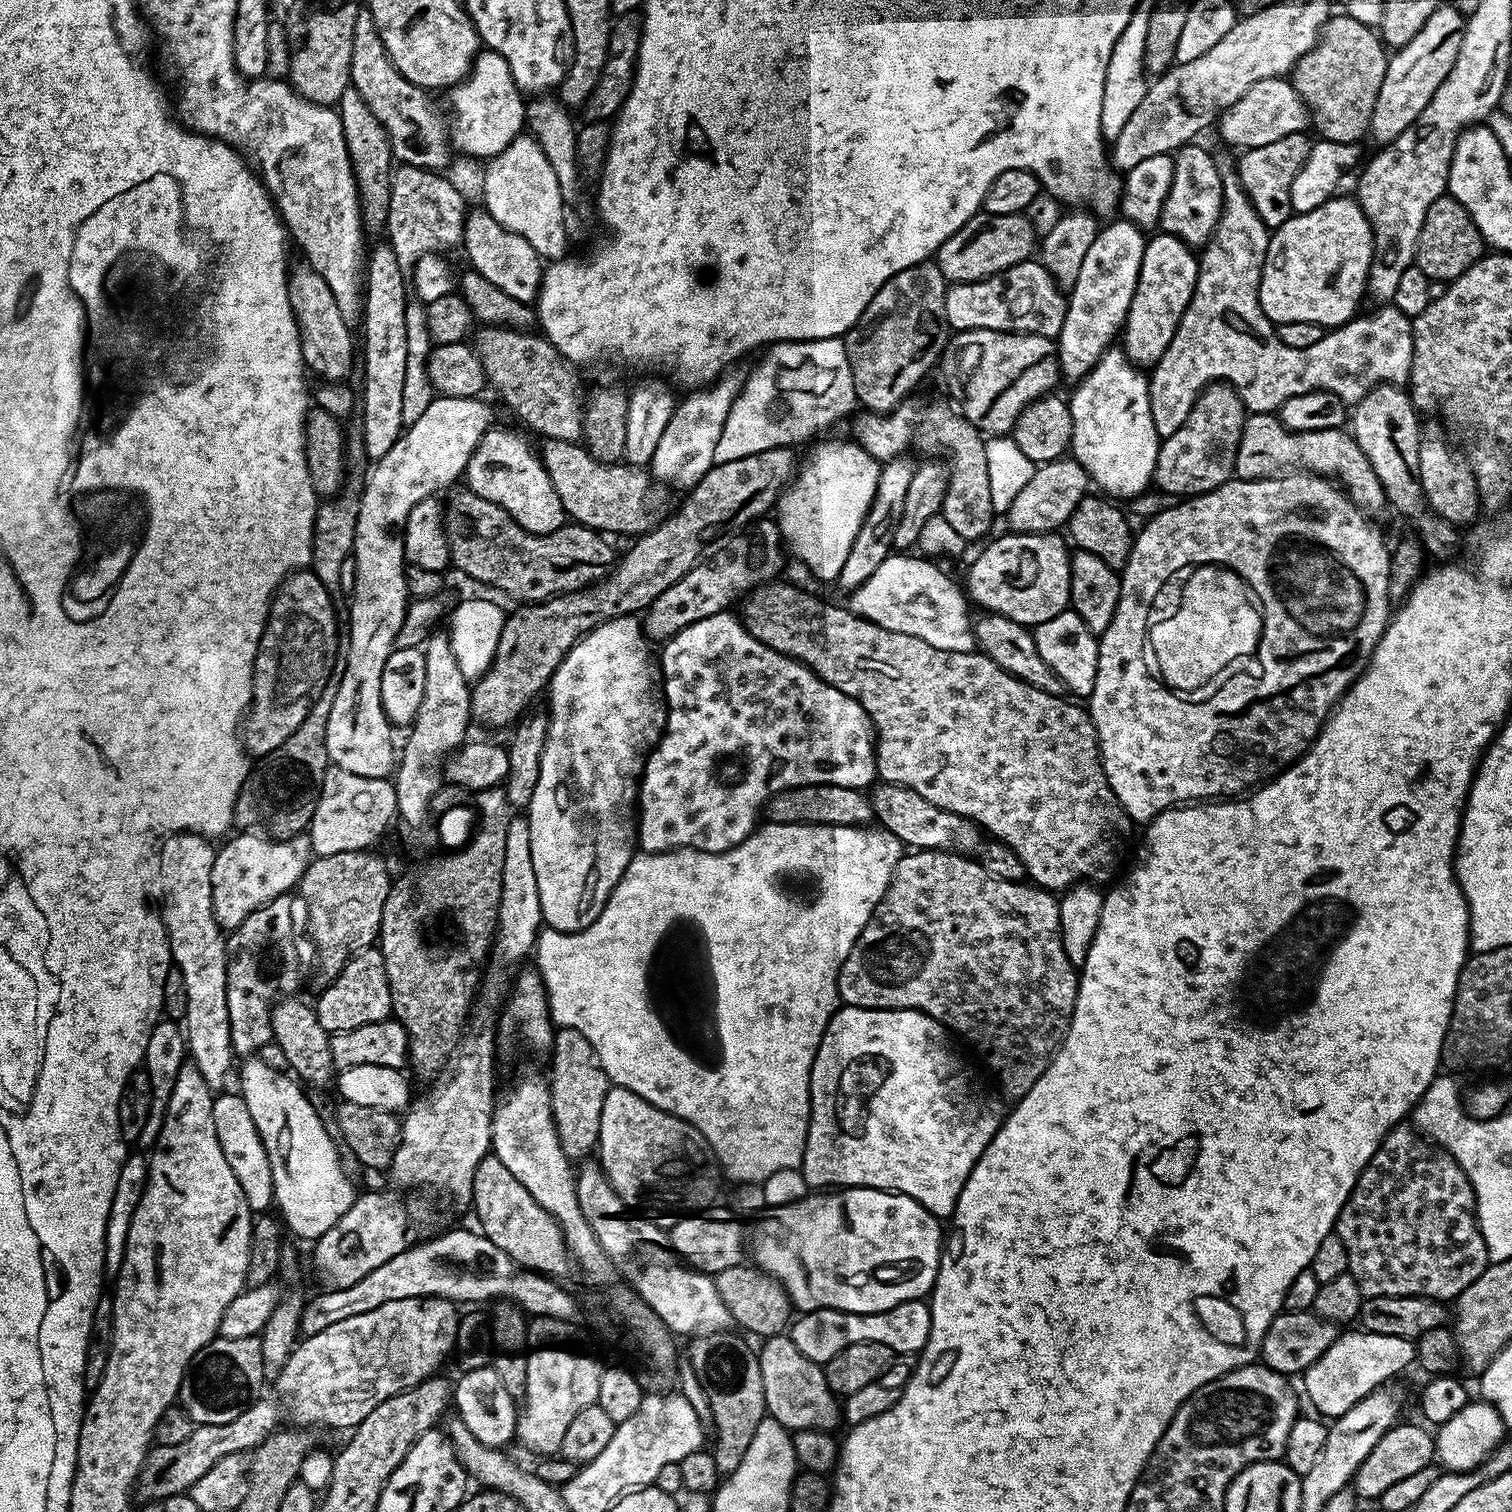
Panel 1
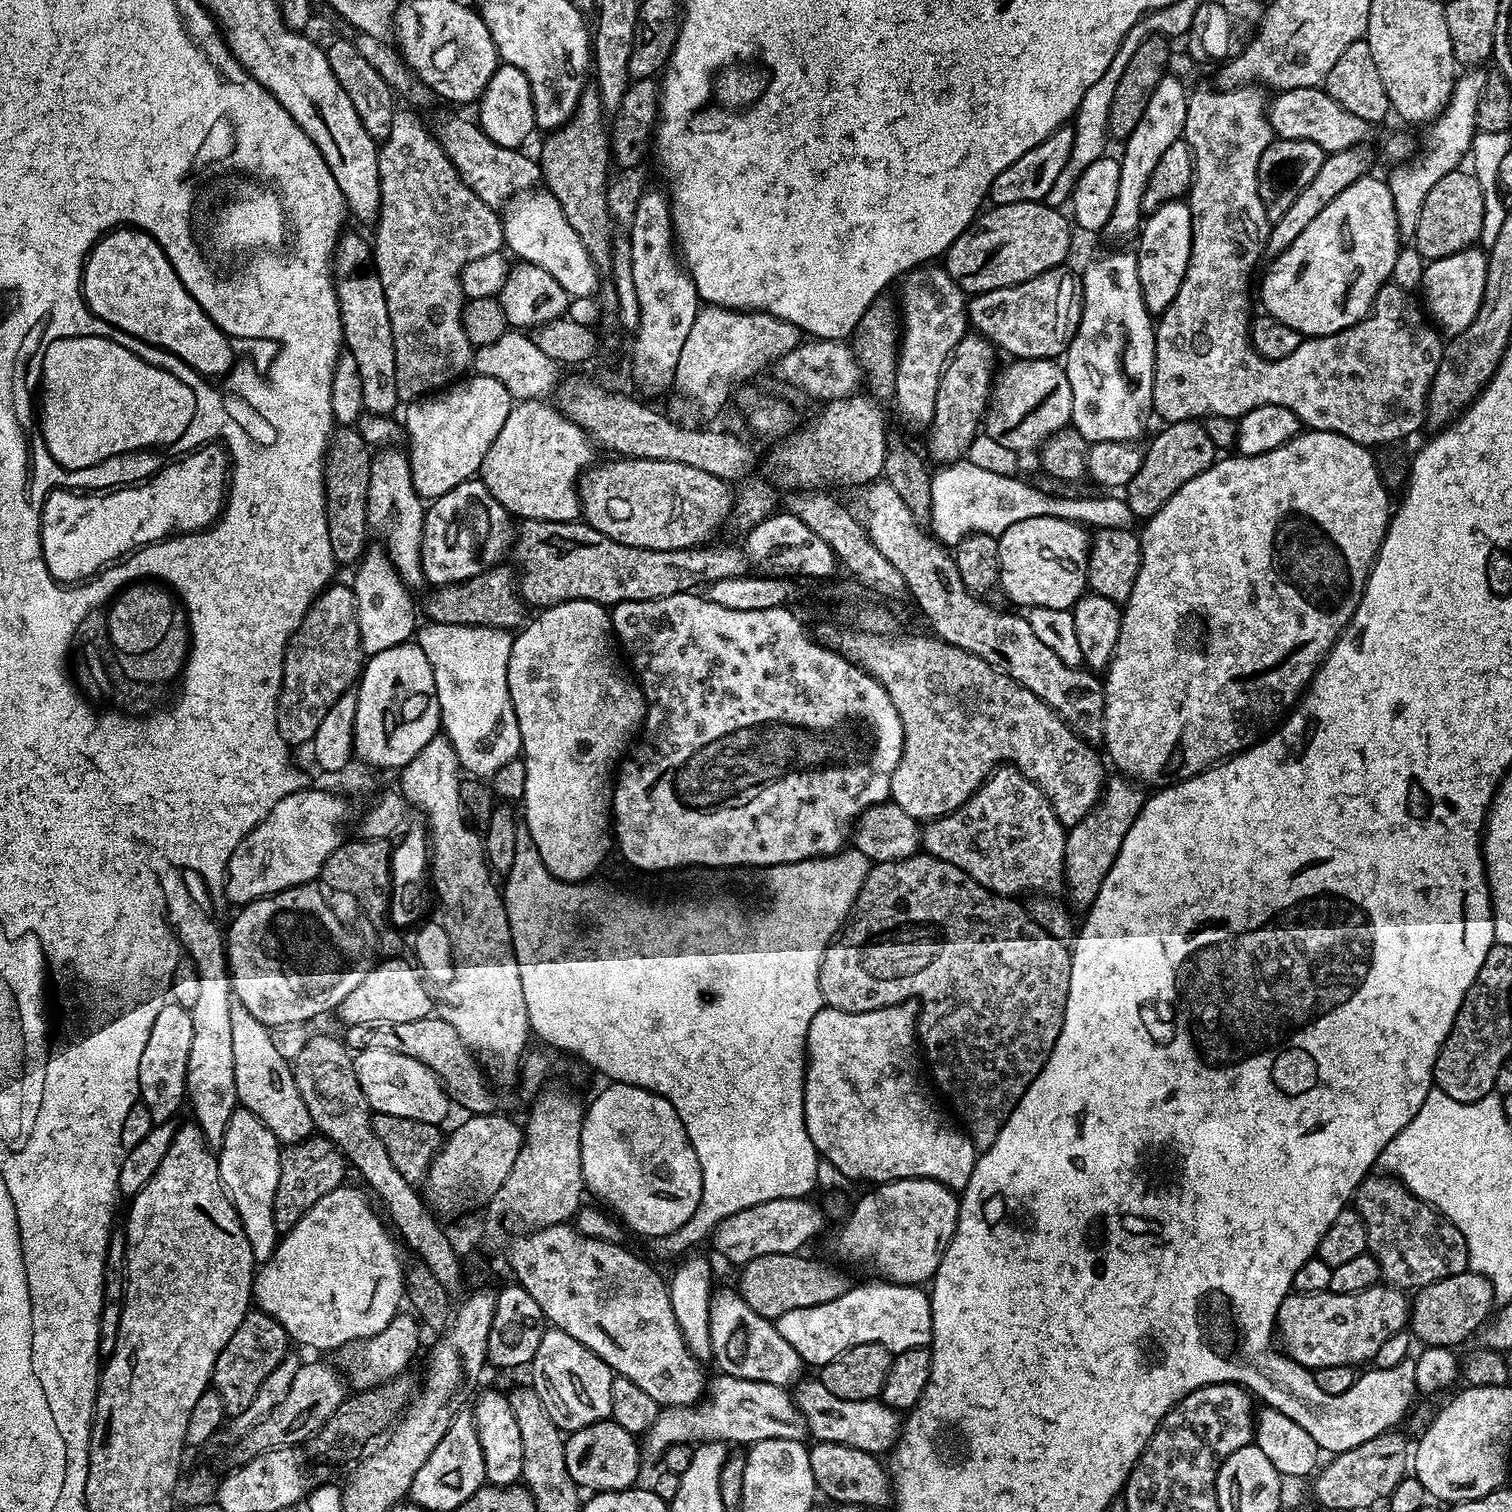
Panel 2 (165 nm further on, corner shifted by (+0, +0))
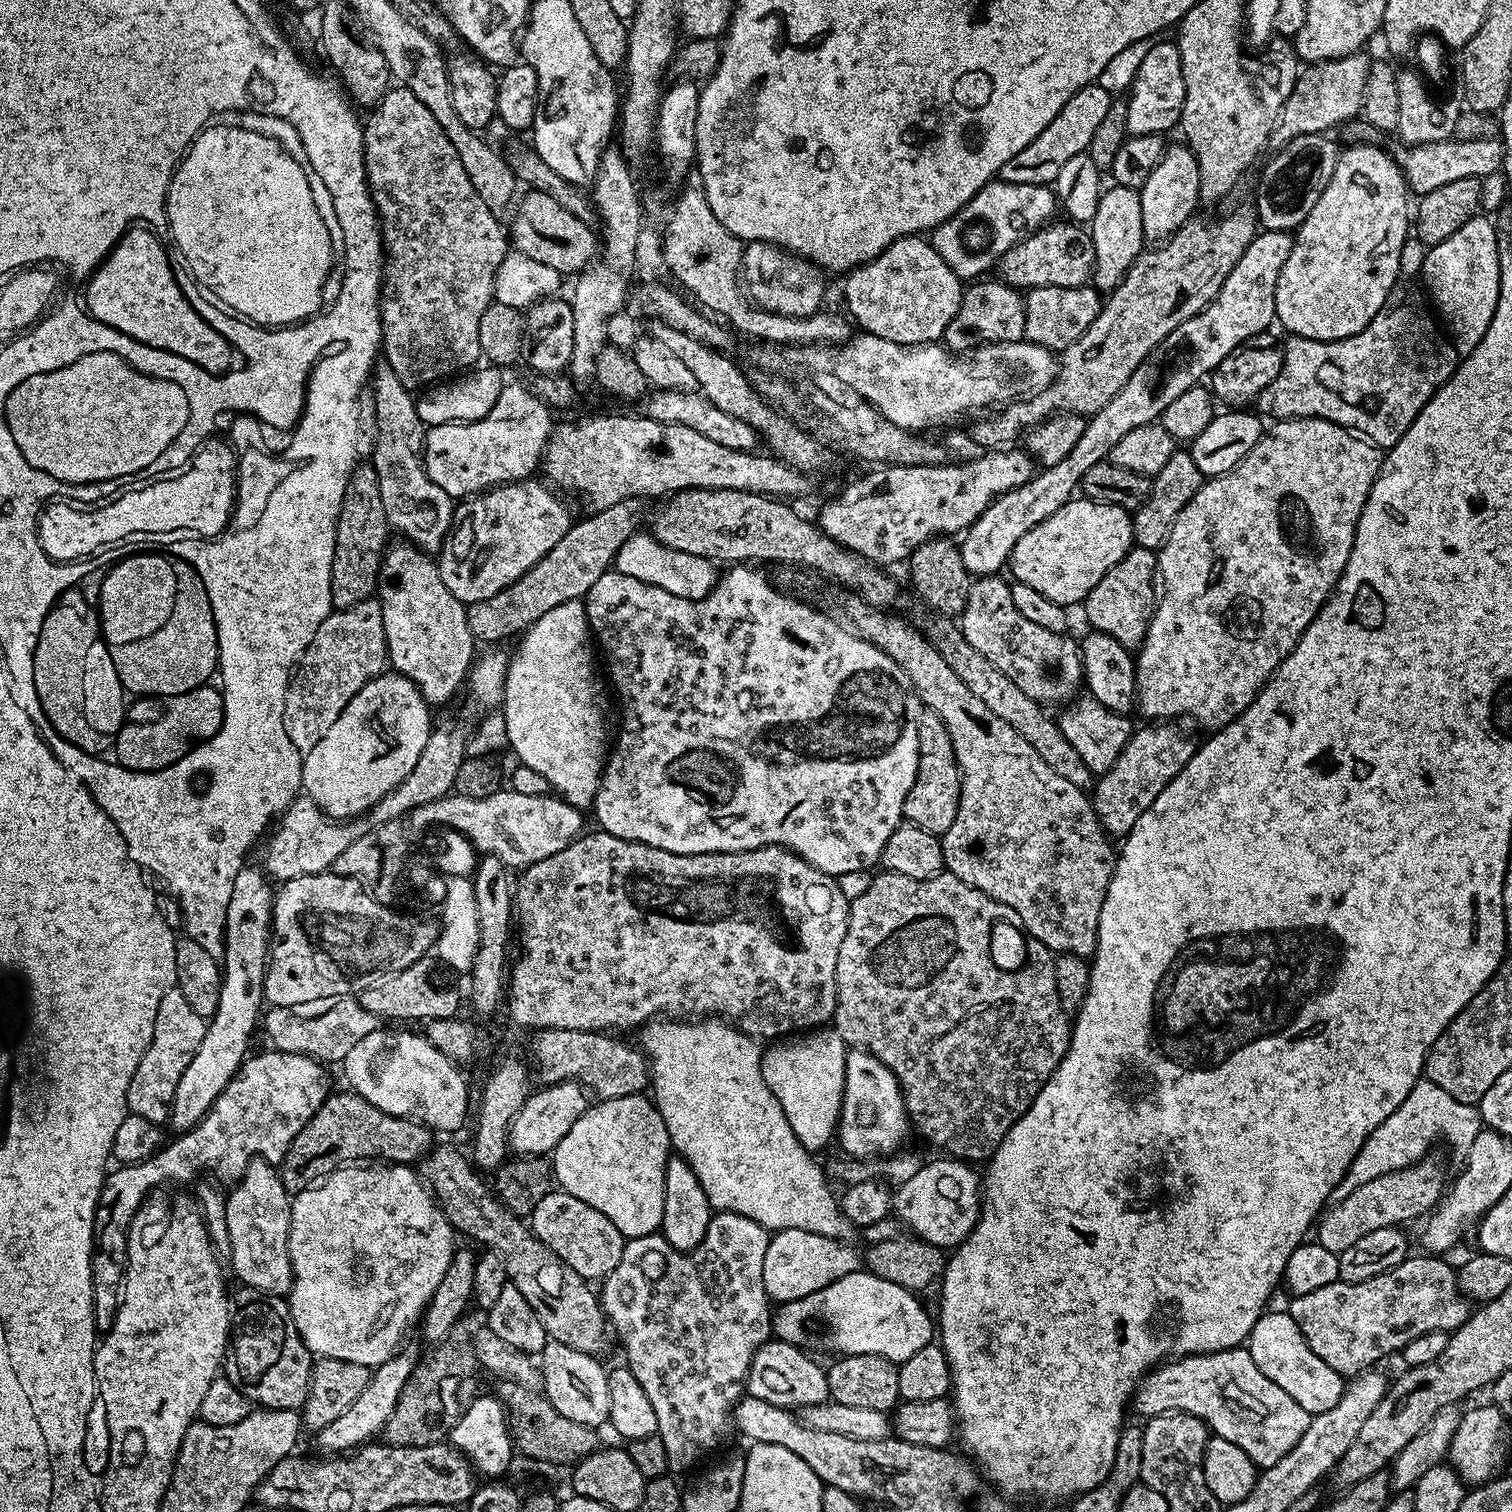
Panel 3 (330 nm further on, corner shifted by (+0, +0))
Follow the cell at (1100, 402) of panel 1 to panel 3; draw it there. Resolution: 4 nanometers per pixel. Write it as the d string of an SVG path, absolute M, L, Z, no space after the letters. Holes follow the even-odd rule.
M1121 184L1105 187L1100 193L1098 210L1090 222L1090 235L1096 255L1095 268L1091 279L1101 293L1111 293L1121 282L1130 266L1140 257L1146 241L1142 230L1142 202L1139 191Z

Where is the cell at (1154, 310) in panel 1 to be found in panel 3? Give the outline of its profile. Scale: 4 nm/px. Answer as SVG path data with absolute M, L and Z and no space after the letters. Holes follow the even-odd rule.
M1183 143L1165 147L1164 156L1150 170L1150 178L1138 190L1142 202L1142 230L1145 241L1163 242L1173 236L1187 220L1193 219L1200 199L1200 175L1194 154Z

